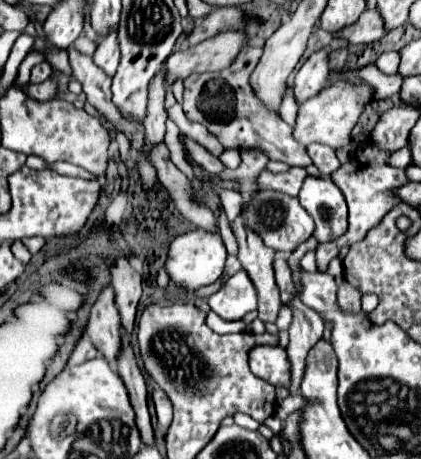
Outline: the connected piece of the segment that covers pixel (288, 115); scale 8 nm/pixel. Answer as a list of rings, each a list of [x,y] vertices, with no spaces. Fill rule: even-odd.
[[[288,89],[281,103],[278,114],[291,127],[295,125],[298,106],[295,103],[292,92]]]

